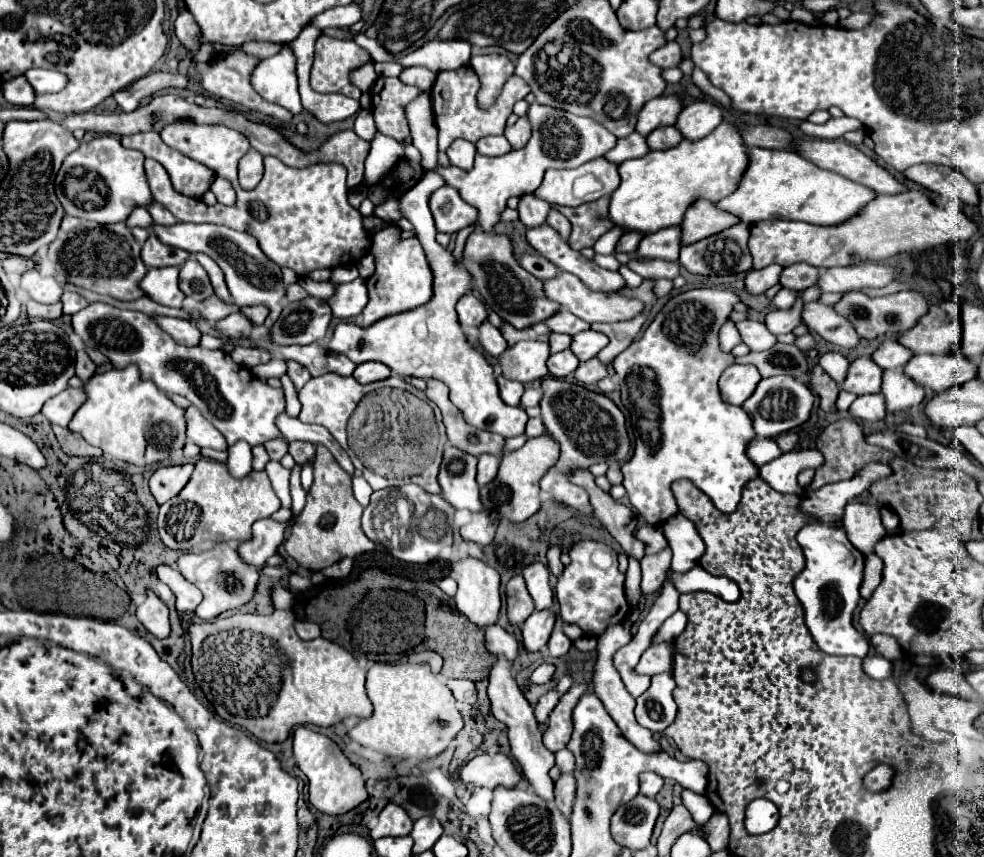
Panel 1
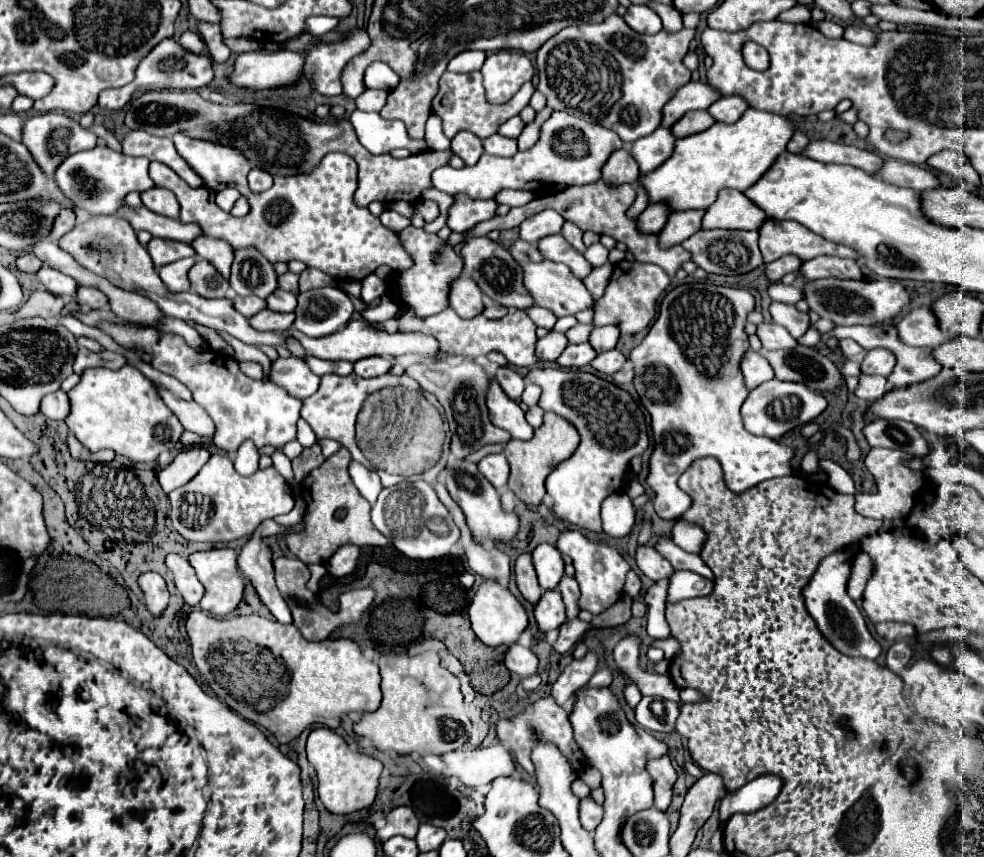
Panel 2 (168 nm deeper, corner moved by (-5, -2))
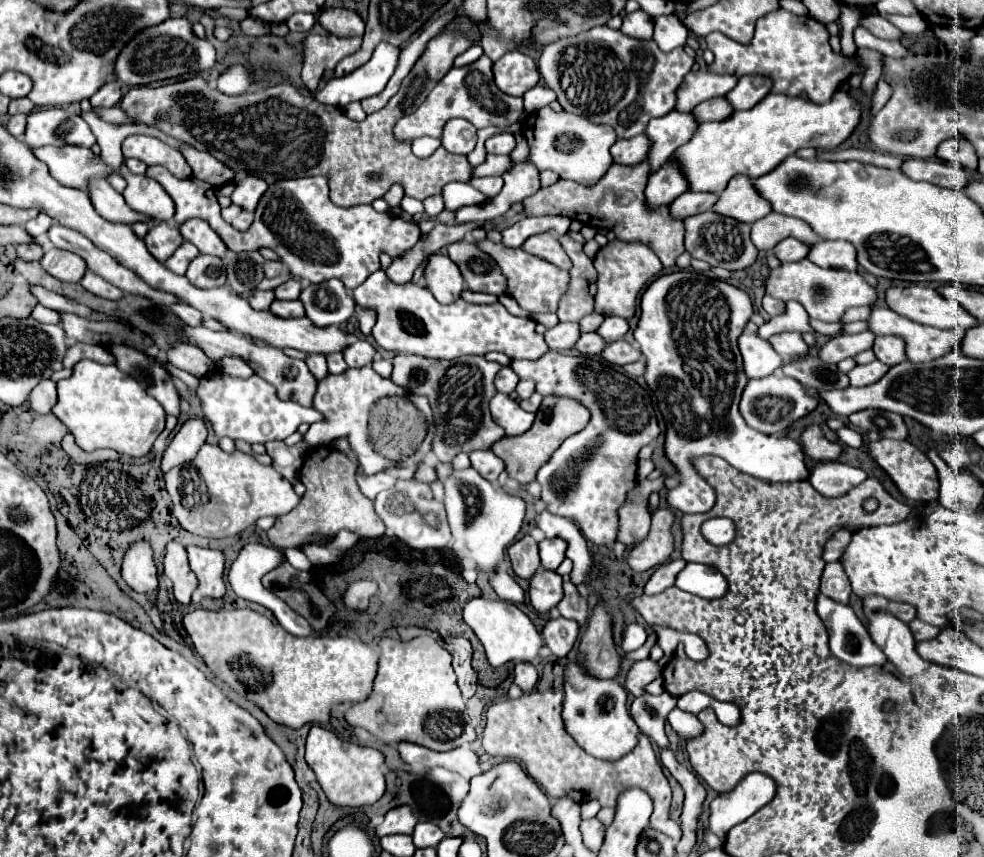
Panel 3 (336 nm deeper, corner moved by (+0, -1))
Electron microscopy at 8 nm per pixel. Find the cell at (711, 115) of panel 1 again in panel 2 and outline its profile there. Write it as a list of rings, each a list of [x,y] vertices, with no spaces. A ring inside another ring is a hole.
[[[723,96],[721,100],[717,100],[711,108],[709,108],[709,112],[711,112],[711,116],[717,120],[717,122],[727,122],[727,124],[731,124],[731,122],[737,122],[741,116],[743,116],[743,112],[749,108],[749,102],[745,102],[741,96]]]

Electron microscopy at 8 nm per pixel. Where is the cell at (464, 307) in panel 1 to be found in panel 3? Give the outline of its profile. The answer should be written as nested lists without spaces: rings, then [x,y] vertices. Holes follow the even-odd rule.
[[[438,253],[430,259],[424,279],[432,295],[444,305],[454,303],[462,297],[462,291],[466,291],[466,283],[458,265],[444,253]]]

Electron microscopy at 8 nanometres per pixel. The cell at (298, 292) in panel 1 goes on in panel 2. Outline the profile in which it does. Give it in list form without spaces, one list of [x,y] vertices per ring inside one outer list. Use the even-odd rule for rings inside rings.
[[[285,272],[285,274],[277,276],[279,288],[283,288],[283,290],[291,290],[291,292],[297,292],[297,280],[299,280],[299,276],[293,274],[293,272]]]

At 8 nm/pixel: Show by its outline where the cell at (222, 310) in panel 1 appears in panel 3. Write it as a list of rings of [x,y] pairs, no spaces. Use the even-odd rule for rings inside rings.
[[[254,291],[254,293],[248,297],[248,303],[250,303],[254,309],[258,309],[258,311],[268,309],[272,301],[274,301],[272,291]]]

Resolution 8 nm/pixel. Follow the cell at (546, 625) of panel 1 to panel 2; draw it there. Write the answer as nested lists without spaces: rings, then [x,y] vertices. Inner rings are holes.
[[[557,588],[543,592],[539,602],[535,604],[535,618],[543,632],[559,628],[565,622],[565,604]]]

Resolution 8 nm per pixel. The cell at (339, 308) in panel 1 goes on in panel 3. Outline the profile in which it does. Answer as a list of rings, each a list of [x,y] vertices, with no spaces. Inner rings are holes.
[[[384,271],[372,273],[360,287],[356,287],[354,299],[362,307],[376,309],[377,320],[372,336],[380,347],[388,351],[414,353],[432,359],[456,359],[462,355],[486,355],[490,351],[500,351],[512,361],[536,361],[548,351],[544,337],[534,331],[536,323],[532,319],[514,317],[500,303],[472,305],[458,299],[452,305],[442,305],[422,285],[392,285]]]

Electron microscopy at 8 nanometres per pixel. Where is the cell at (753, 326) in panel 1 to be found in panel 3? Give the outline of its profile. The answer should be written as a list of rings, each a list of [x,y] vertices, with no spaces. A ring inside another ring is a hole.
[[[784,331],[778,333],[774,337],[768,339],[768,343],[772,345],[772,349],[786,359],[794,359],[794,357],[802,357],[808,353],[808,345],[802,341],[802,335],[798,331]]]

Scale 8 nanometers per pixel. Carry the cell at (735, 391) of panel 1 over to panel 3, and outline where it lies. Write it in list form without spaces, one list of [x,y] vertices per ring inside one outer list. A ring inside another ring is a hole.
[[[742,333],[738,343],[744,361],[744,373],[748,379],[768,377],[782,365],[782,357],[772,347],[768,347],[768,341]]]

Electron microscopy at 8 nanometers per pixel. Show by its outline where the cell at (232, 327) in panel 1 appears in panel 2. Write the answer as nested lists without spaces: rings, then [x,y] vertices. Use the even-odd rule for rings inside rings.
[[[261,310],[261,312],[255,314],[249,322],[251,322],[251,326],[257,328],[257,330],[281,332],[281,330],[291,328],[293,318],[295,318],[293,312],[289,312],[289,314],[277,314],[277,312],[273,312],[273,310]]]

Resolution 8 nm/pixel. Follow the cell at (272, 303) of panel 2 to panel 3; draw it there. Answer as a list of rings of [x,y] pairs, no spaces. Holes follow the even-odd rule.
[[[290,279],[290,281],[282,283],[282,285],[278,285],[278,287],[274,289],[274,295],[276,295],[276,299],[280,299],[280,301],[292,301],[292,299],[298,299],[300,289],[302,289],[300,279]]]

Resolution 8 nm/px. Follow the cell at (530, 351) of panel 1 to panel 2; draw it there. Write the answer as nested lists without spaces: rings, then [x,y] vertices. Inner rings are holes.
[[[551,330],[545,338],[541,338],[537,342],[537,354],[545,362],[555,362],[561,356],[561,352],[567,348],[567,344],[569,344],[569,340],[567,340],[567,336],[563,332]]]

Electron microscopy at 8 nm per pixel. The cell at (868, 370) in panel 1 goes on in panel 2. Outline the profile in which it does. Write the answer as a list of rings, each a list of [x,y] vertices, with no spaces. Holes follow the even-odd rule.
[[[877,348],[877,350],[867,350],[863,364],[861,364],[861,370],[863,370],[863,374],[889,376],[893,372],[893,366],[895,366],[893,352]]]

